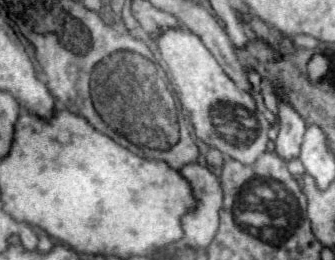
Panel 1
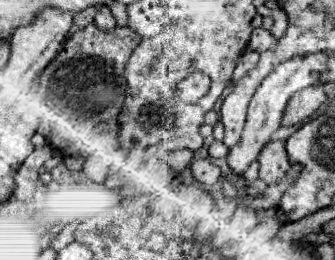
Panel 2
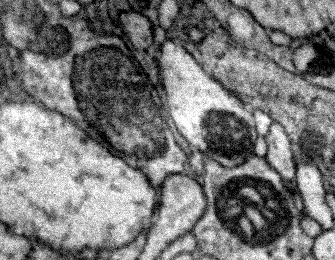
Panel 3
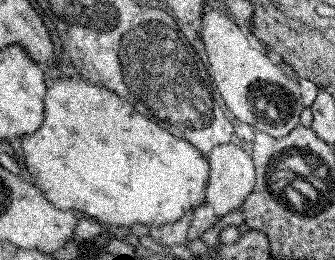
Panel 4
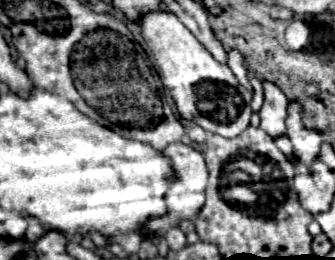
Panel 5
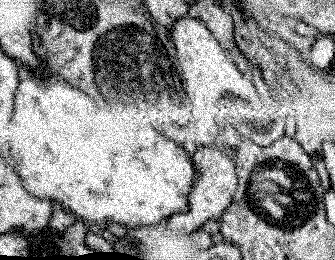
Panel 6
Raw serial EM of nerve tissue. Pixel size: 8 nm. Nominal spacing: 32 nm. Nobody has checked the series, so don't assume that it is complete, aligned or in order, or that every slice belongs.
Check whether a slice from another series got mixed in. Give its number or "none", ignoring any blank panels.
2

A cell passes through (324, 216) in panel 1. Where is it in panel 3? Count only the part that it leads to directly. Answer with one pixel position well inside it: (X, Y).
(311, 228)

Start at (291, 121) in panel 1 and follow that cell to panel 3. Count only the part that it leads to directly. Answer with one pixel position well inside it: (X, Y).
(279, 155)

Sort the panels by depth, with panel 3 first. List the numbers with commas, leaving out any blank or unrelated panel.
3, 4, 6, 5, 1

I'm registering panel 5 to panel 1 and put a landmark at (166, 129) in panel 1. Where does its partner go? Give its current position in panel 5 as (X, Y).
(148, 107)

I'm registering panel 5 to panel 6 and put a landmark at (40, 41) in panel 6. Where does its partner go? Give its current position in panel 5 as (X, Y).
(15, 52)

